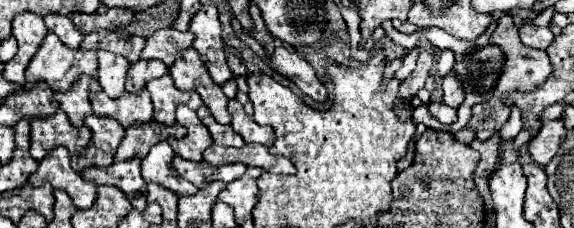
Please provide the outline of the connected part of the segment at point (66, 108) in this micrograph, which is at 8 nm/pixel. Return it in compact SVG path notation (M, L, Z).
M82 77L72 87L72 91L68 91L68 93L54 93L54 97L60 103L62 111L68 115L70 123L76 129L80 129L84 125L84 117L88 113L92 113L92 105L88 101L88 93L90 91L100 91L98 81L96 79L90 79L90 77Z

